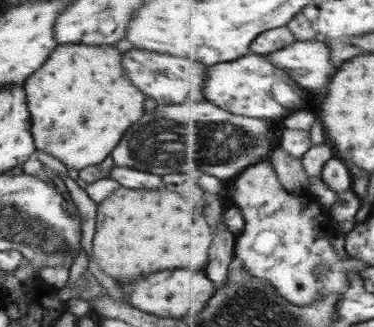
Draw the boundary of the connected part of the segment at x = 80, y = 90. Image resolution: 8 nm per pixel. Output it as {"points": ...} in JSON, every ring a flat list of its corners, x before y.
{"points":[[61,44,55,47,49,58,23,85,26,104,31,114,31,134,35,149,51,154,66,168,81,170,93,164,101,165,119,144,125,130,143,116,145,96,129,82,121,68,123,52,113,45]]}

